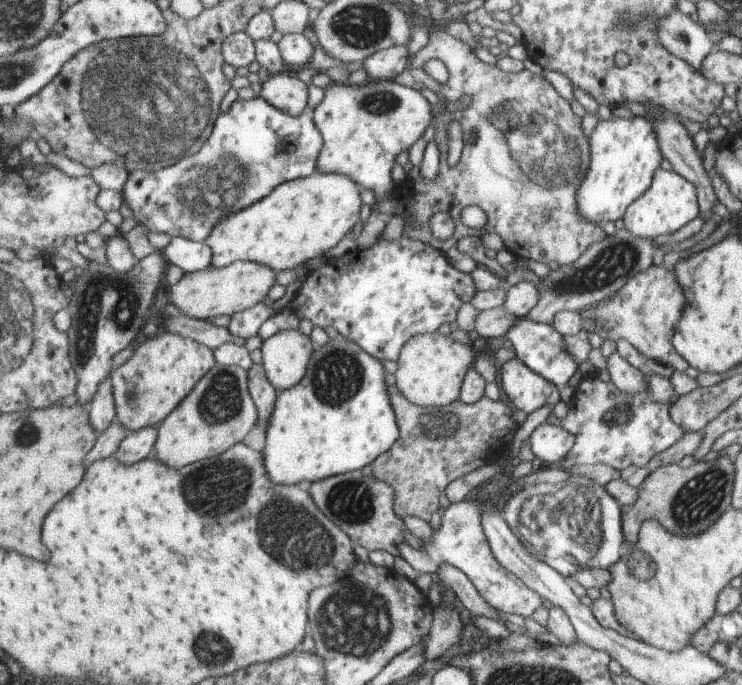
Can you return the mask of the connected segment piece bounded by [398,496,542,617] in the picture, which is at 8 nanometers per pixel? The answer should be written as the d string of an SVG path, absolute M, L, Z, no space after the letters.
M474 496L471 500L464 499L452 503L441 518L440 530L433 534L430 541L423 541L424 548L416 550L404 540L398 546L399 556L419 573L431 574L437 572L442 563L453 564L468 575L480 596L497 611L519 614L523 617L532 616L534 610L542 605L542 598L538 592L530 589L525 581L520 580L498 562L484 532L482 515L483 504Z

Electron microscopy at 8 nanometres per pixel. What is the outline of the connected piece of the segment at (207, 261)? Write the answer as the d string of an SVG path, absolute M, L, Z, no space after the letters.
M173 237L164 252L170 265L178 265L186 273L195 273L214 266L215 252L206 241Z

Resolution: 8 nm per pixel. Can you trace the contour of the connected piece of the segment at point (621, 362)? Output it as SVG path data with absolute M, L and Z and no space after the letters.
M618 350L607 358L607 370L619 391L635 395L647 389L647 382L640 369L630 364Z

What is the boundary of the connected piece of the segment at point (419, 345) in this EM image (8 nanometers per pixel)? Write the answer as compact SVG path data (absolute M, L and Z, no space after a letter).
M439 332L414 335L401 351L397 360L398 370L396 388L414 404L427 407L443 407L460 398L460 386L464 376L470 371L474 362L474 352L462 341L456 341L450 335Z

